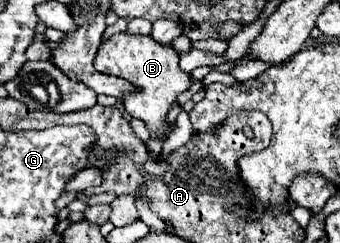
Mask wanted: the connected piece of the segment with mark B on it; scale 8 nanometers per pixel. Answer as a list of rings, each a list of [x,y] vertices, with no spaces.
[[[117,33],[109,41],[103,41],[103,45],[99,47],[95,69],[99,73],[115,75],[129,81],[137,91],[123,95],[125,111],[131,117],[141,119],[153,139],[167,137],[173,127],[173,123],[167,121],[167,113],[177,103],[177,97],[191,87],[191,75],[181,71],[179,55],[173,51],[173,47],[161,47],[159,43],[153,43],[149,35]]]

